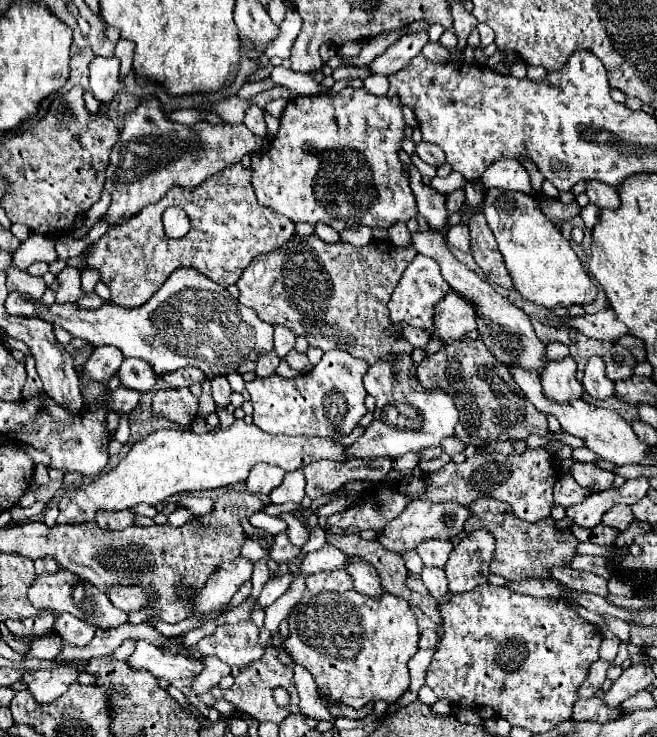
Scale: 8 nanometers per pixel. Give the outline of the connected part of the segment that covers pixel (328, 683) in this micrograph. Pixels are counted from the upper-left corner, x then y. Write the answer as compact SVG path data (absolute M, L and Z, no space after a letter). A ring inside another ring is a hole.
M356 590L320 592L316 596L308 594L292 608L288 616L288 628L290 636L284 642L288 654L296 664L312 674L318 692L328 702L344 702L352 708L362 708L374 700L386 700L388 704L396 702L406 692L410 684L406 664L416 654L420 636L416 616L412 614L406 600L400 600L390 592L382 592L376 598L368 598Z

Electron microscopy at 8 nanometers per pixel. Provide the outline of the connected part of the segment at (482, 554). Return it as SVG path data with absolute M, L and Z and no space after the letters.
M476 530L462 538L454 546L444 566L448 576L448 588L454 594L462 594L484 584L490 574L488 566L494 560L494 550L496 538L492 536L492 532Z

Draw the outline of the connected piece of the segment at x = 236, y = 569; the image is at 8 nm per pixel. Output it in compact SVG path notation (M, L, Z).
M240 556L232 564L222 564L220 572L208 580L204 592L194 600L194 614L208 614L218 606L224 606L232 600L236 590L252 576L252 564Z

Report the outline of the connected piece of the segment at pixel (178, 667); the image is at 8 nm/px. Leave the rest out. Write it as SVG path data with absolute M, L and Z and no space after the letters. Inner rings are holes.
M144 640L136 642L136 650L128 658L128 664L132 664L132 668L144 668L144 670L152 672L156 678L164 678L168 682L172 682L176 678L194 678L204 670L202 660L162 654L160 648L156 648L154 644L148 644Z

